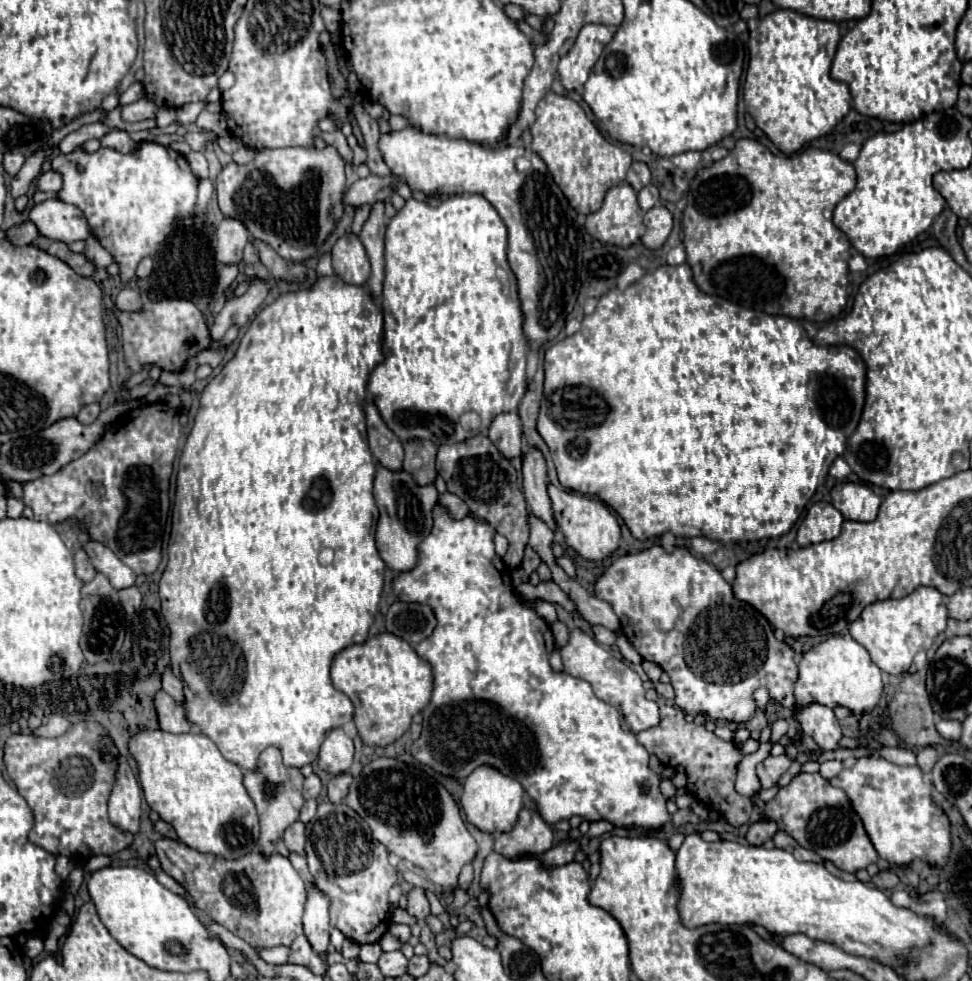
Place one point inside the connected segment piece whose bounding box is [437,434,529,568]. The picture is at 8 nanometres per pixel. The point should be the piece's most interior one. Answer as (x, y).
(475, 470)

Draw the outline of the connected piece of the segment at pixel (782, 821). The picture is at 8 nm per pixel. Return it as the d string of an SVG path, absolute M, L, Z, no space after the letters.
M799 772L789 786L779 788L777 796L765 804L763 818L775 822L779 830L791 834L799 846L817 852L823 860L833 862L841 870L857 872L879 858L847 794L841 788L831 786L819 774Z

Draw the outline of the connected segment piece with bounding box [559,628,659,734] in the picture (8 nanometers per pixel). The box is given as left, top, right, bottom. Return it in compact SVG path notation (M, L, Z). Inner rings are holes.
M575 628L569 634L569 640L563 648L559 648L561 660L563 660L563 670L575 678L587 680L595 692L595 696L607 704L611 704L613 708L617 708L627 724L627 730L631 732L641 732L647 728L653 728L659 724L659 706L657 702L651 702L645 698L645 688L643 682L639 678L639 674L635 670L631 670L625 662L617 660L613 654L609 654L607 650L603 650L605 646L601 646L599 642L593 640L593 636L585 634L583 630Z

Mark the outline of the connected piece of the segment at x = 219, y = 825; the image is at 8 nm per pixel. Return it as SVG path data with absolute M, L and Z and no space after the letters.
M143 730L131 738L129 750L139 766L139 782L147 804L175 828L183 844L223 860L235 860L255 850L259 838L259 820L255 804L243 786L243 770L237 764L225 760L211 738L197 732L169 734L163 730Z

